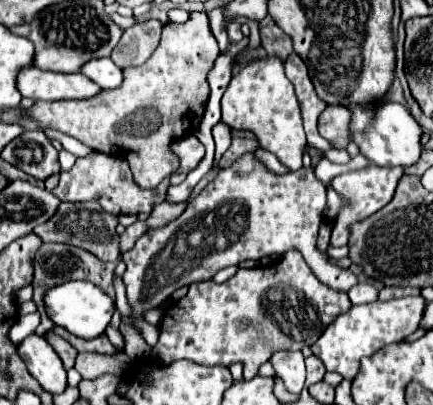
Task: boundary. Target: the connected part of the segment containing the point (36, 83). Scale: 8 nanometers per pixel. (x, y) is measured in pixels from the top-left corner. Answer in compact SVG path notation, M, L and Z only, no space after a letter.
M33 65L17 73L17 91L23 97L41 99L41 101L59 101L59 99L87 99L101 91L99 85L89 81L81 73L53 73L41 71Z

